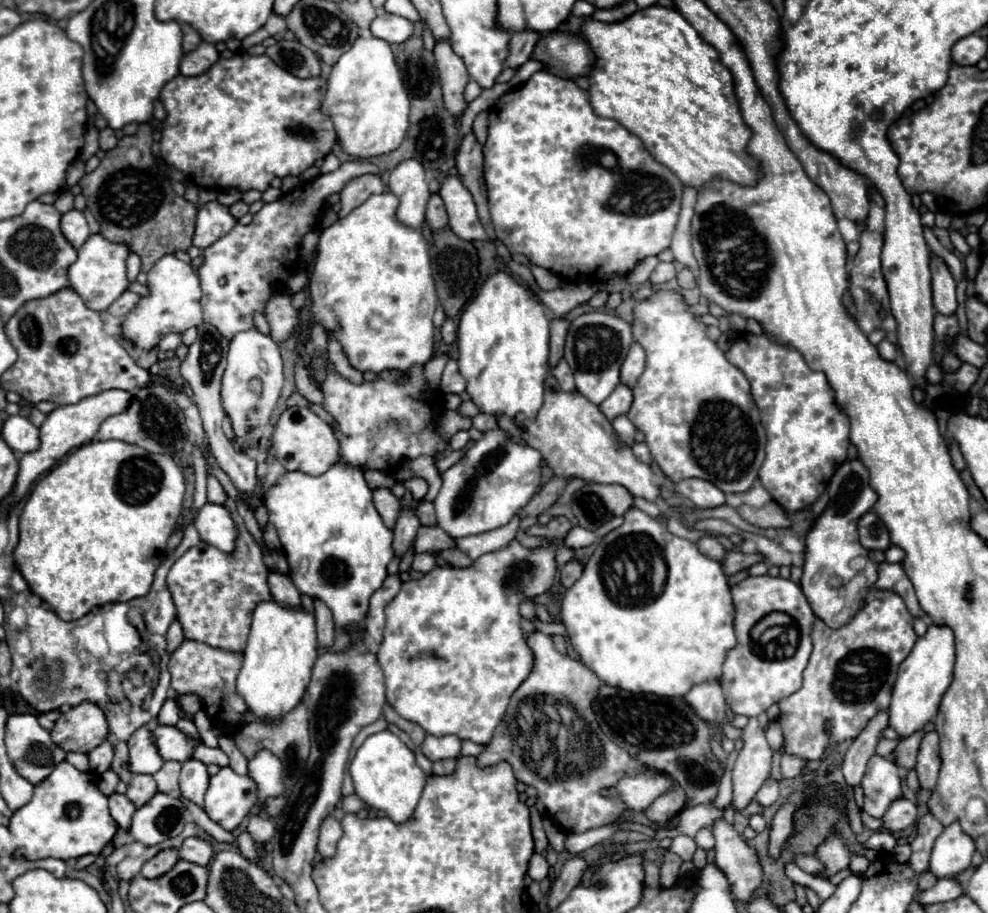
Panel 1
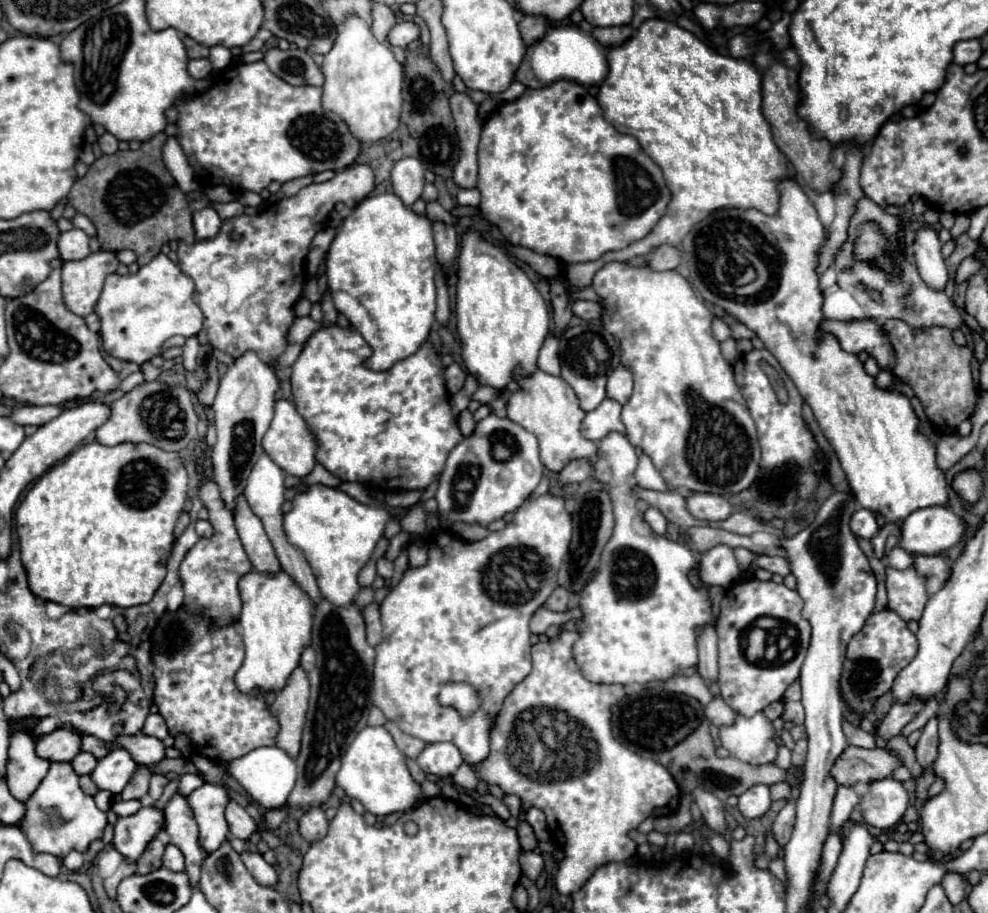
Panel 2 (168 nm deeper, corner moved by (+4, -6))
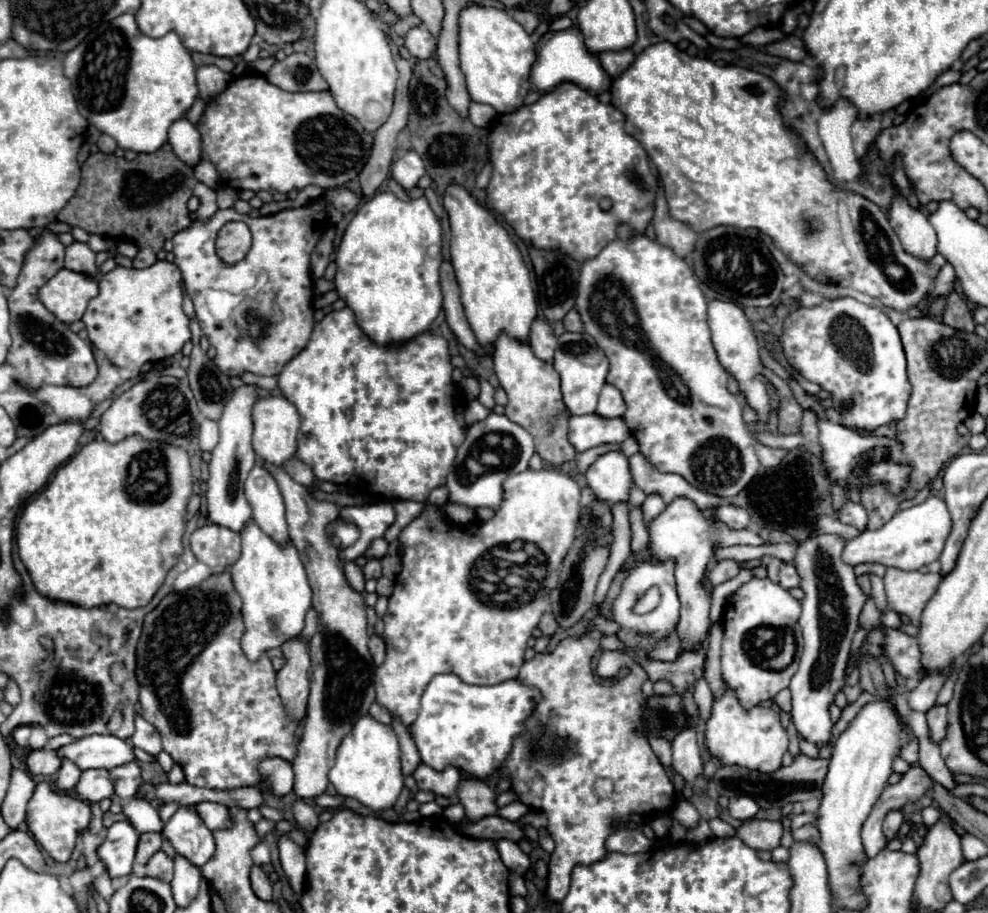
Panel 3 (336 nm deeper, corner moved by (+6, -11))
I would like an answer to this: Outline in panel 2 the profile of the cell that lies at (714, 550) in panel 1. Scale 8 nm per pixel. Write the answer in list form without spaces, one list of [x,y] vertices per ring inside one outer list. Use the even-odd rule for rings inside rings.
[[[716,545],[710,551],[700,555],[700,579],[704,585],[720,585],[724,589],[740,581],[740,567],[734,559],[734,553],[726,545]]]

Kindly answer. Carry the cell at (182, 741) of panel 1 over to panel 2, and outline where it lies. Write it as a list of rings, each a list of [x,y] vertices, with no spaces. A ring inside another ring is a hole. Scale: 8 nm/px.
[[[136,733],[132,737],[116,737],[114,741],[104,743],[106,749],[128,749],[130,757],[140,765],[152,765],[164,759],[164,743],[156,737]]]

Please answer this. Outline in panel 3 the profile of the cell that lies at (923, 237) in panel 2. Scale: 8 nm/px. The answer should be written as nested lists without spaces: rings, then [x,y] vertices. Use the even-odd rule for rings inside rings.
[[[896,196],[888,220],[908,254],[922,262],[930,262],[934,258],[936,232],[920,210],[912,210],[902,196]]]

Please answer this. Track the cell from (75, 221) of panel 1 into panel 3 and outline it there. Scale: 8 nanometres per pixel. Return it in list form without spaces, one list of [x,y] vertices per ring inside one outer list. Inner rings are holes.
[[[72,242],[70,246],[66,246],[64,266],[68,270],[74,270],[74,272],[84,272],[84,274],[96,276],[98,270],[96,270],[94,258],[96,258],[96,254],[88,248],[88,244],[84,244],[84,242]]]

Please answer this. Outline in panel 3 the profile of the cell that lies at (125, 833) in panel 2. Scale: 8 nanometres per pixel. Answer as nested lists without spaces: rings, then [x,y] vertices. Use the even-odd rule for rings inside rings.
[[[114,822],[108,828],[104,844],[98,848],[100,860],[106,864],[112,878],[128,876],[134,864],[134,852],[138,846],[140,834],[130,822]]]

